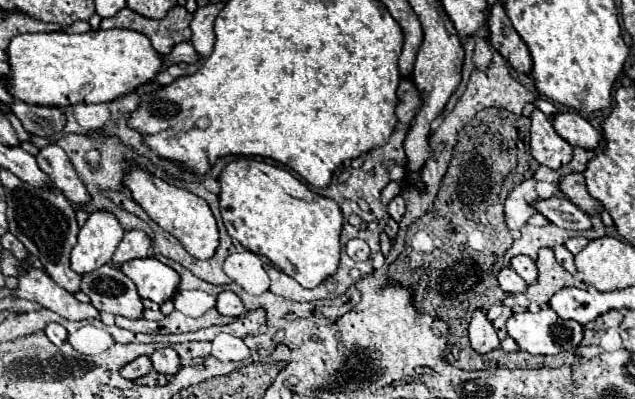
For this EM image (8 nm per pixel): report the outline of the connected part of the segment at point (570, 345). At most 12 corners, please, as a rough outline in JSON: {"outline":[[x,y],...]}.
{"outline":[[548,305],[514,313],[508,335],[522,351],[556,355],[576,349],[582,325]]}

